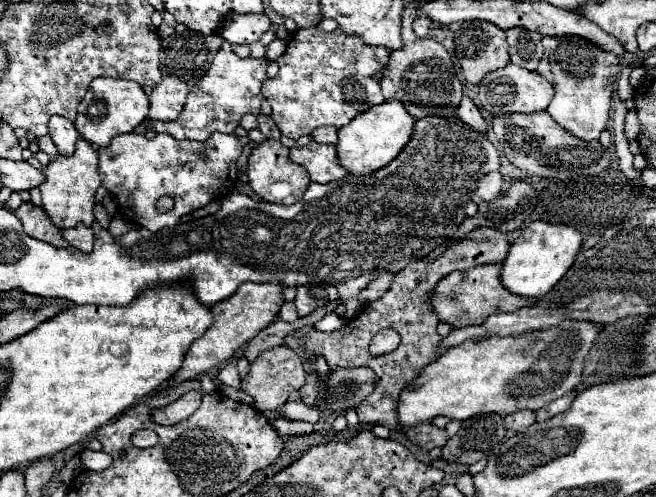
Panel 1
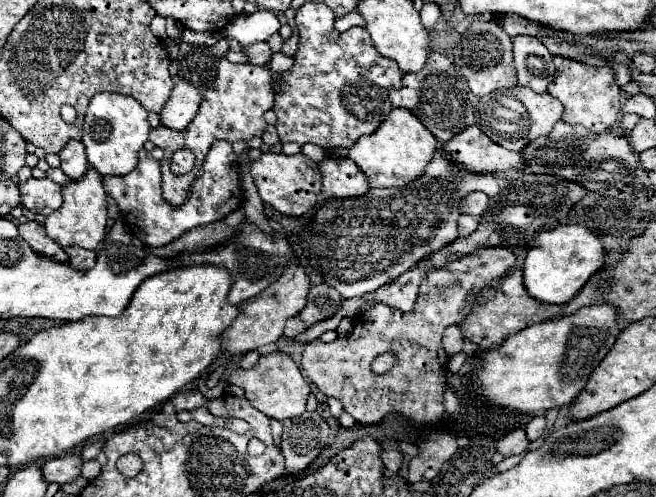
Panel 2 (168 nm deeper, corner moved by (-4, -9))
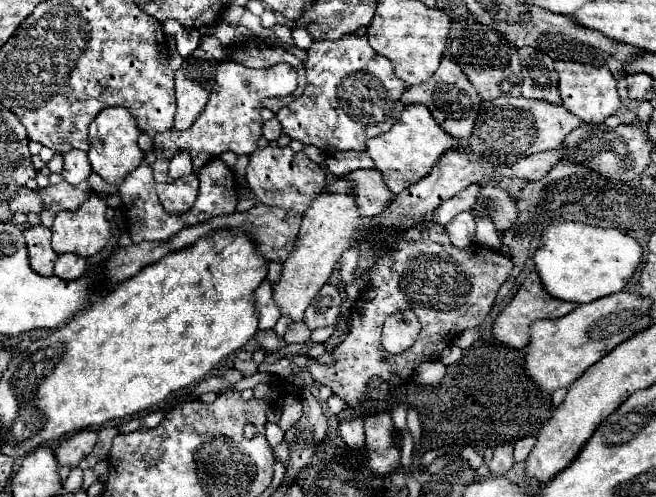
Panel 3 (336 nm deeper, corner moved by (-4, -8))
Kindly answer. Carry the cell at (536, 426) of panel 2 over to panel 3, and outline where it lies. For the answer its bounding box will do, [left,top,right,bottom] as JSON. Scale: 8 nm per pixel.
[514,438,536,462]

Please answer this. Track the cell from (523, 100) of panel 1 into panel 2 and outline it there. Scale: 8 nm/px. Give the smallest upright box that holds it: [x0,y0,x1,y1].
[476,85,564,151]

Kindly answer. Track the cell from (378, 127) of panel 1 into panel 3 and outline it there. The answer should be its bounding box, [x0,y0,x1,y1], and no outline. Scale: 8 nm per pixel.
[366,104,460,194]

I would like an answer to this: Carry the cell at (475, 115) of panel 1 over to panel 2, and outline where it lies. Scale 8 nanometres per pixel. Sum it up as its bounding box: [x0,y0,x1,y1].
[444,125,524,173]

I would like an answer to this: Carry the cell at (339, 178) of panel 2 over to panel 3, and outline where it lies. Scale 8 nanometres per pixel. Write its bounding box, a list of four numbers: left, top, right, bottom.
[346,170,396,216]

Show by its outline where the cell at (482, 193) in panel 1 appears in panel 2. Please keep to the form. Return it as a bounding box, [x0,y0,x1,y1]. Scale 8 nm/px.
[462,191,490,217]

